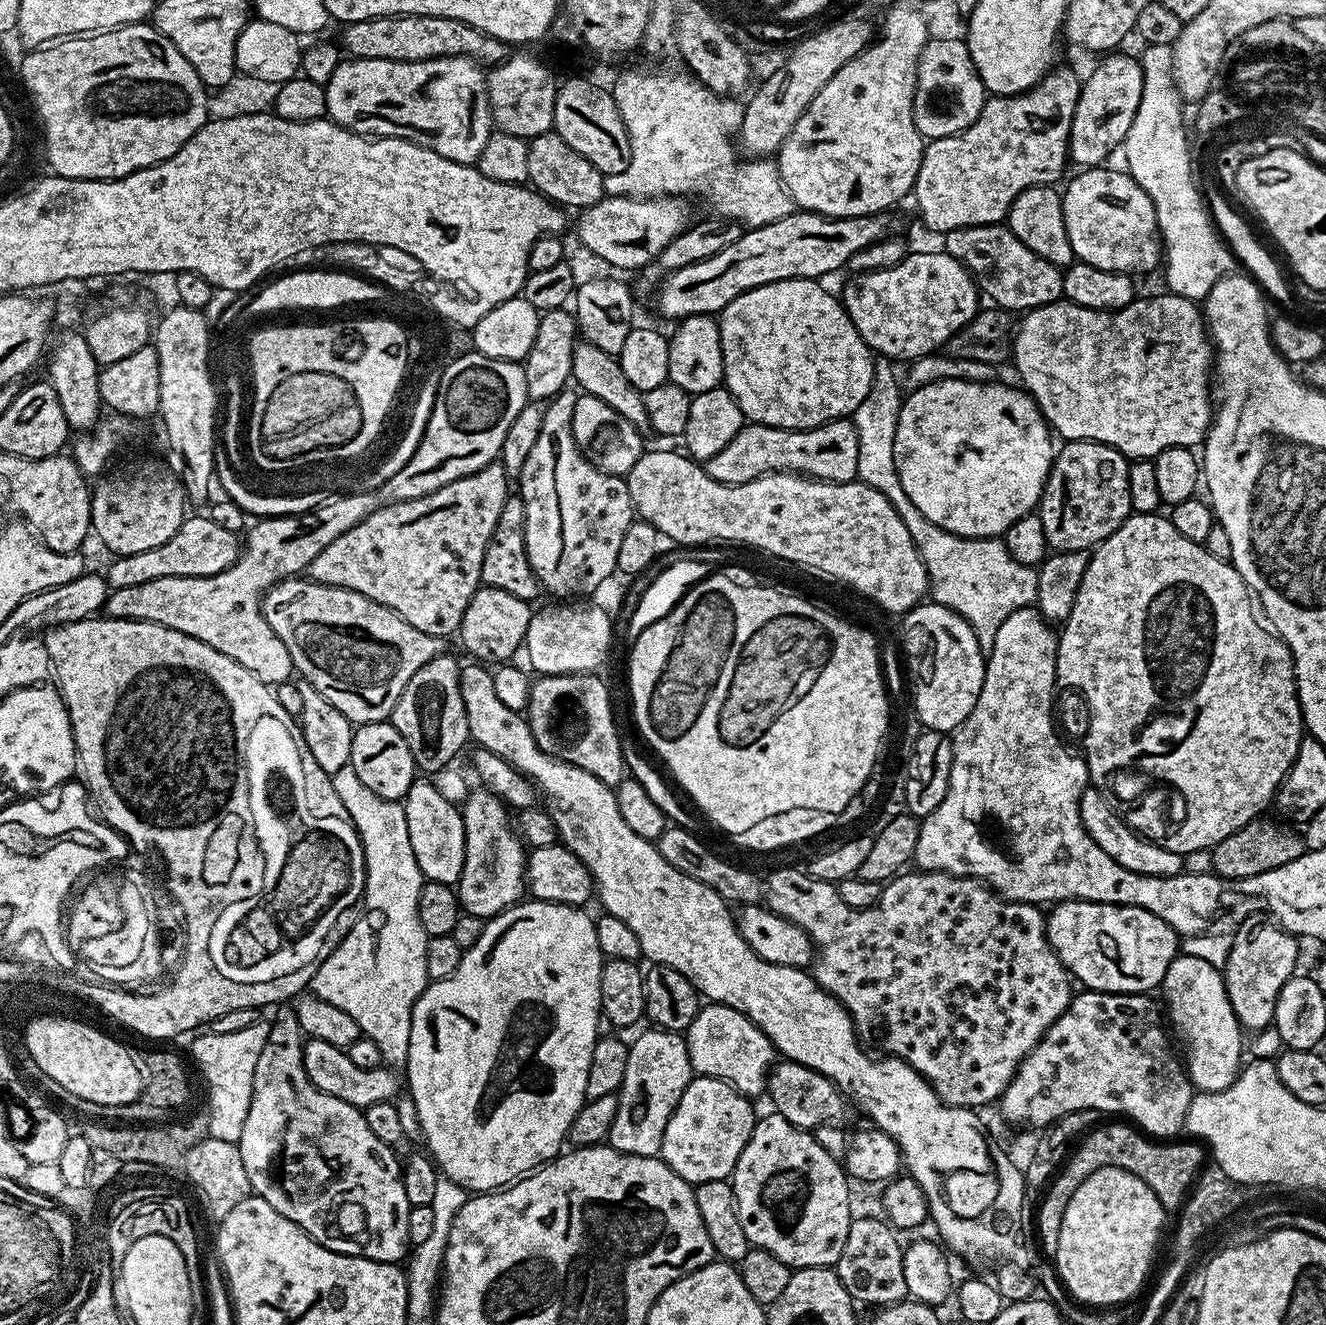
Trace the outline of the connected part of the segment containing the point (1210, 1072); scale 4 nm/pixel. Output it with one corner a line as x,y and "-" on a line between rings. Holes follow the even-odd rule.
1177,954
1166,970
1162,985
1164,1000
1168,1003
1166,1016
1172,1019
1174,1027
1184,1039
1186,1071
1193,1089
1200,1092
1221,1092
1236,1081
1242,1067
1240,1060
1240,1035
1242,1029
1230,1006
1226,994
1224,973
1221,969
1210,966
1203,958
1190,958
-
1188,1055
1188,1060
1187,1056

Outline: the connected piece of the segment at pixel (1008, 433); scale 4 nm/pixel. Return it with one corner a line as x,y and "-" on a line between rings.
939,380
909,391
900,405
898,430
894,430
894,466
898,466
898,478
902,482
902,490
906,490
906,498
910,498
910,502
914,502
918,510
922,510
922,514
930,523
955,536
969,536
979,540
1003,537
1006,529
1014,526
1018,518
1029,515
1039,505
1040,495
1046,486
1046,478
1052,469
1054,436
1049,429
1048,421
1040,413
1040,407
1027,391
1000,383
983,384
973,380

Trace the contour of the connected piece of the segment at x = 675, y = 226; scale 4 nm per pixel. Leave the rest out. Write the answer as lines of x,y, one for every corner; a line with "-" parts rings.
610,196
583,209
576,220
574,236
580,244
607,262
623,270
641,270
660,251
689,227
688,204
683,196
657,196
655,200
638,200
635,196

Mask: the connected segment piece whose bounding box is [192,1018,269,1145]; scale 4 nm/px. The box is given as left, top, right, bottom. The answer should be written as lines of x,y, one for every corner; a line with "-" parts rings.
258,1018
246,1030
234,1030
234,1034
214,1034
205,1031
192,1044
192,1056
208,1083
208,1136
214,1140
239,1145
242,1126
246,1126
246,1114
250,1110
250,1098
254,1086
254,1066
258,1066
258,1054
266,1046
269,1021

